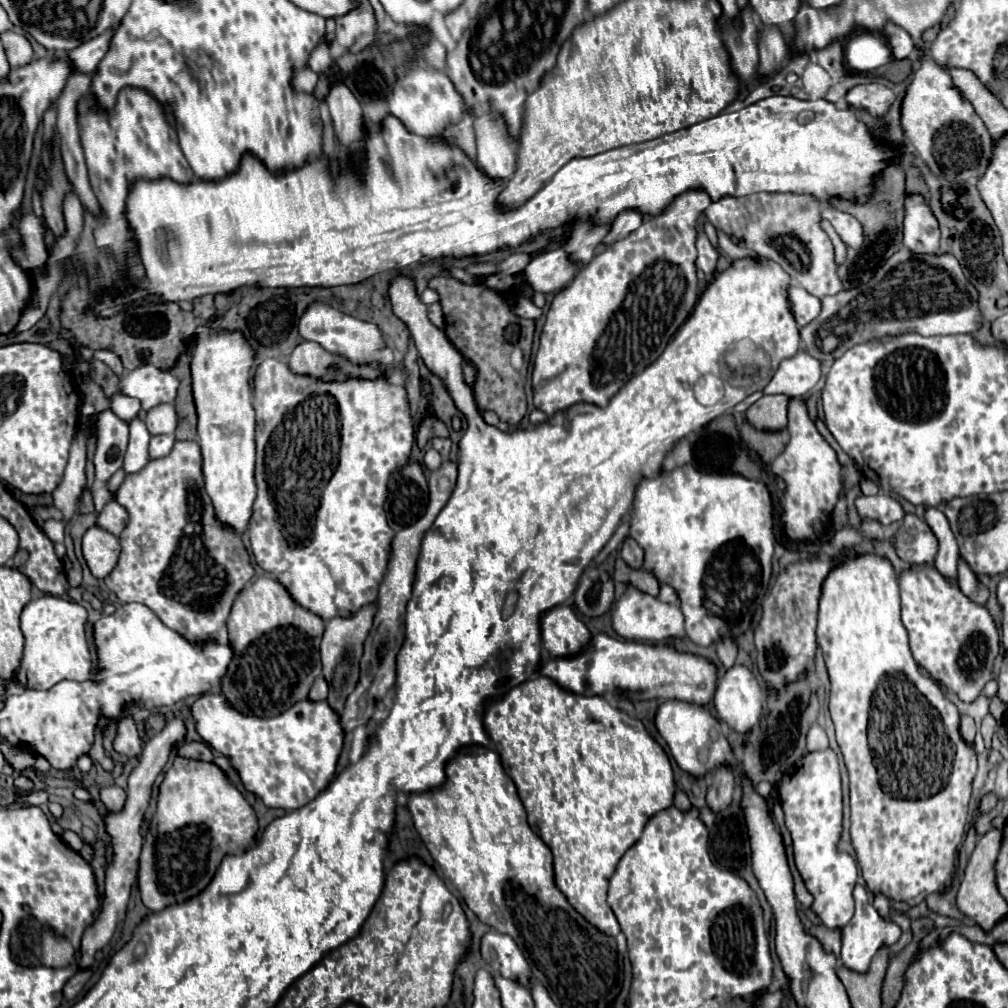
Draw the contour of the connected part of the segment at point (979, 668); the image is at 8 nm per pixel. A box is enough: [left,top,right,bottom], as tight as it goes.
[900,566,1000,702]

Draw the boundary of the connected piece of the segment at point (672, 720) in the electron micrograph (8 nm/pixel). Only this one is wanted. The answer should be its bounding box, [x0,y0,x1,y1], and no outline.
[656,700,736,776]

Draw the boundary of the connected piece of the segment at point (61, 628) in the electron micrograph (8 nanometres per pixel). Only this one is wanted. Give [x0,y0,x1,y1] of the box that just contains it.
[16,596,92,690]

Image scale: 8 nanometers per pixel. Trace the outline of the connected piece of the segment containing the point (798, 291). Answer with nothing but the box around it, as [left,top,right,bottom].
[790,286,822,328]

